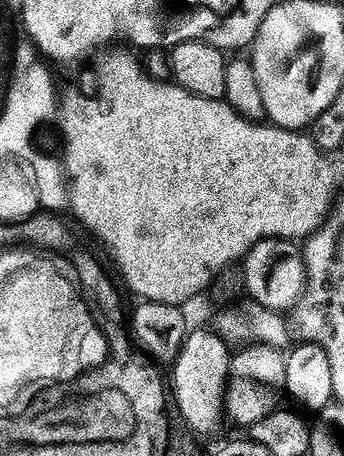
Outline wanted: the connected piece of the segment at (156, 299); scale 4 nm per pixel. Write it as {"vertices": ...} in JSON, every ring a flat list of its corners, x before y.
{"vertices":[[92,55,89,59,84,59,80,63,80,67,84,71,88,71,84,76,80,76,76,71,64,71,60,76,51,80,50,86,52,88,52,126,50,128,50,135,56,138,56,147,54,143,54,158,56,161,56,169,58,172,58,178,60,180,60,191,62,194,62,211,65,211,82,230,88,234,88,239,101,251,102,254,108,258,107,266,113,267,116,270,115,278,118,280,119,286,125,291,128,290,130,294,136,299,141,299,141,304,151,305,154,307,166,307,169,309,179,308,179,303,184,303,204,282,206,284,217,274,218,268,221,265,227,264,228,258,231,255,239,256,241,252,245,250,253,241,263,236,275,236,277,233,290,233,286,231,292,231,299,223,307,224,309,220,313,218,314,212,321,206,322,196,325,194,324,191,324,171,320,168,322,165,321,160,313,154,311,148,308,147,307,142,298,140,296,137,284,137,288,139,279,139,278,136,265,133,263,130,256,130,253,127,248,127,245,123,235,115,231,107,224,103,211,103,208,99,204,99,198,93,194,93,187,87,186,84,181,83,179,78,173,77,171,74,163,71,157,71,155,66,147,65,148,67,139,67,136,63,131,63,128,59,112,59,109,63,104,63,104,59,100,55]]}

